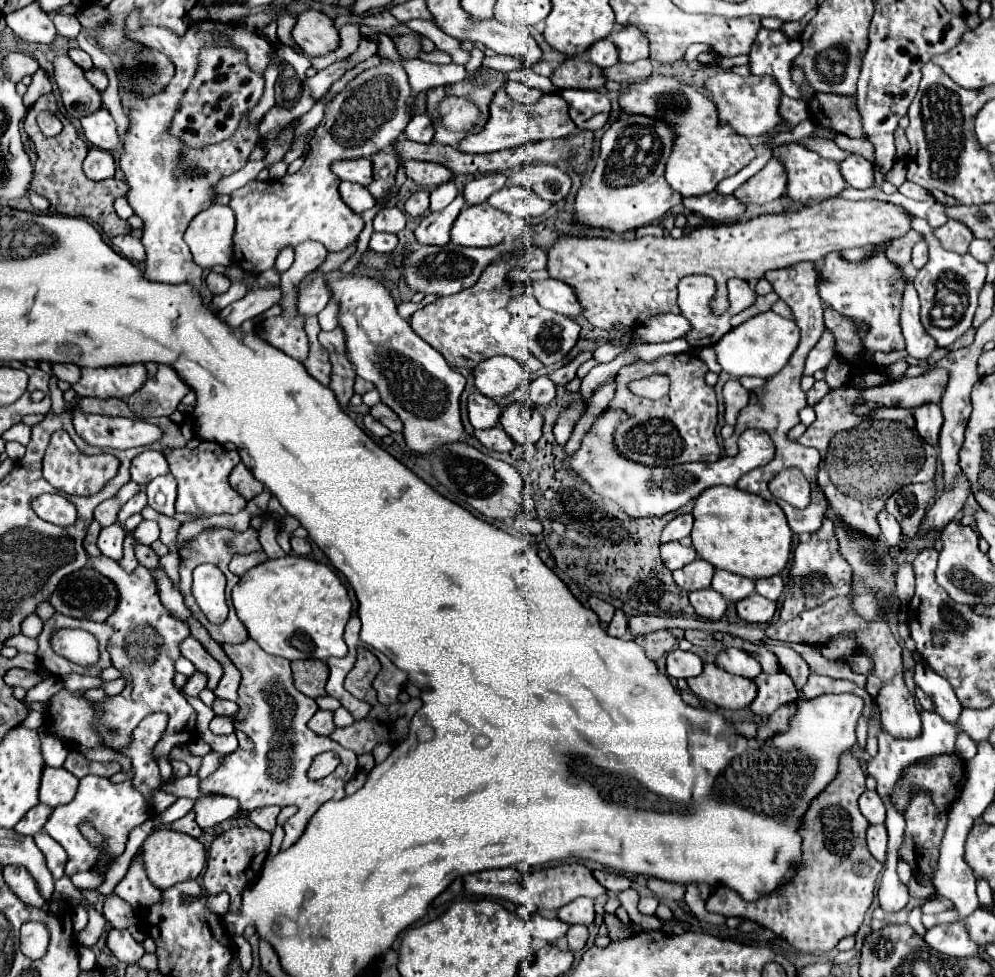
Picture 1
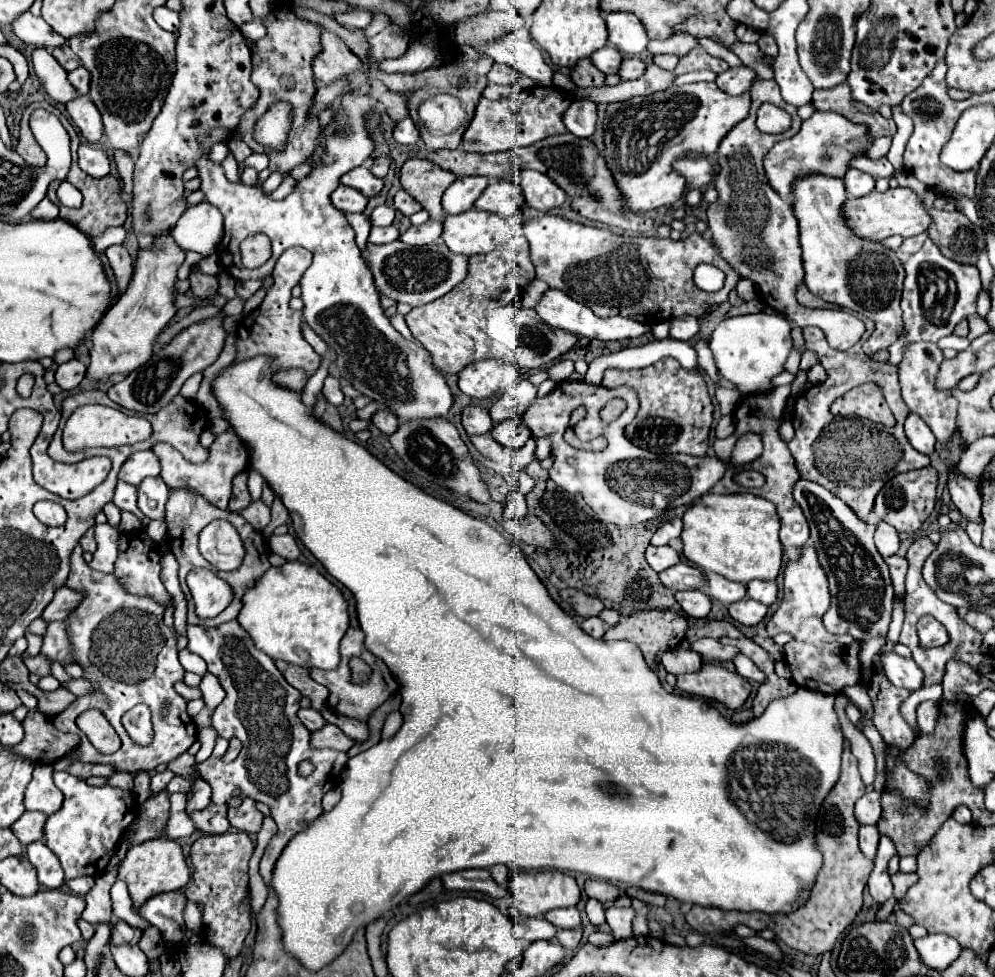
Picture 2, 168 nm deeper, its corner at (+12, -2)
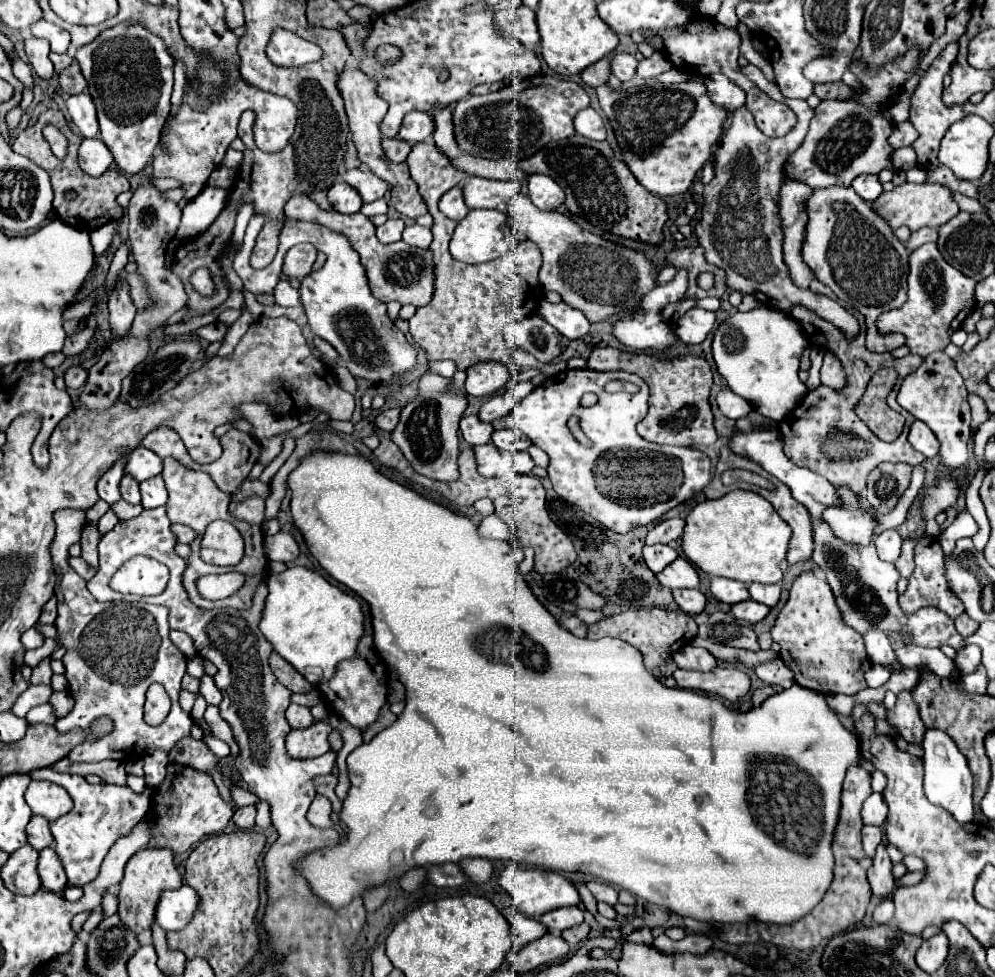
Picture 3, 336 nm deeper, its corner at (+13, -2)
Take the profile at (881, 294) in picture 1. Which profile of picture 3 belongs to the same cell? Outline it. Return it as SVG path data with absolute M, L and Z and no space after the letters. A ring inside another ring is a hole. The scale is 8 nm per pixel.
M827 187L827 189L815 189L813 195L807 201L807 233L803 241L803 261L809 265L809 269L815 273L815 277L827 285L841 301L849 303L853 309L865 315L867 319L867 349L871 353L887 353L905 343L905 337L899 333L887 333L881 335L877 329L877 319L881 313L887 313L889 309L897 309L907 301L907 273L909 273L909 251L903 247L903 243L897 241L889 225L873 213L871 205L865 203L851 187Z

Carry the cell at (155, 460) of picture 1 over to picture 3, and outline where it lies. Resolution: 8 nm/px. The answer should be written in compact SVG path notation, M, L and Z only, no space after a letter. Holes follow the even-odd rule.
M137 447L131 455L129 461L125 465L125 477L133 477L135 481L145 481L149 477L159 475L163 469L163 461L149 449L145 447Z

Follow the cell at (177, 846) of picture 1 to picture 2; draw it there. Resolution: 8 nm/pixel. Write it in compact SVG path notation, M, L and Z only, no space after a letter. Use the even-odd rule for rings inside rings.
M150 839L140 845L132 845L126 853L126 859L120 863L118 879L122 879L128 885L134 909L142 907L150 897L166 891L182 889L190 881L190 867L184 861L182 847L172 839Z

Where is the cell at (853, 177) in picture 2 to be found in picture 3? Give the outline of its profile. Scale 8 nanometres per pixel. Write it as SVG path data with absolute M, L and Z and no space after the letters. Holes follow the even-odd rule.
M859 175L859 177L855 177L853 179L853 189L861 199L865 199L869 203L875 201L883 191L877 175Z

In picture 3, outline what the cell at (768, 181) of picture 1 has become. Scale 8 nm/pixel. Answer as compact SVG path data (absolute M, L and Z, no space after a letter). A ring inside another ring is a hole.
M911 49L897 65L889 65L877 79L867 75L865 65L859 61L851 63L851 71L861 79L865 93L857 95L857 101L821 101L809 123L809 133L803 145L785 161L783 177L791 181L807 183L809 187L833 187L851 185L853 177L861 173L879 173L891 167L887 157L893 151L887 143L893 127L881 117L881 111L889 107L891 95L901 91L901 85L909 79L917 61L917 49Z

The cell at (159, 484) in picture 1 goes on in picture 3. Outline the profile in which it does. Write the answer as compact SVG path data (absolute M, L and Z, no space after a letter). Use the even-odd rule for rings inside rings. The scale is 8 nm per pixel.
M161 475L143 481L139 487L141 487L141 505L145 509L155 509L167 503L167 489Z

